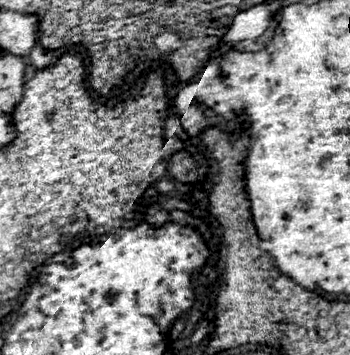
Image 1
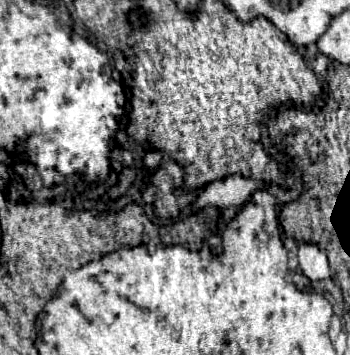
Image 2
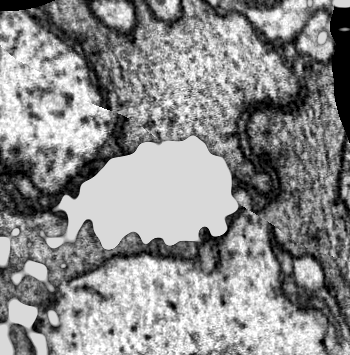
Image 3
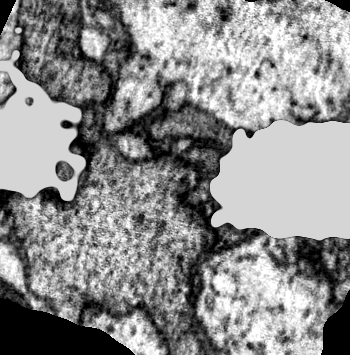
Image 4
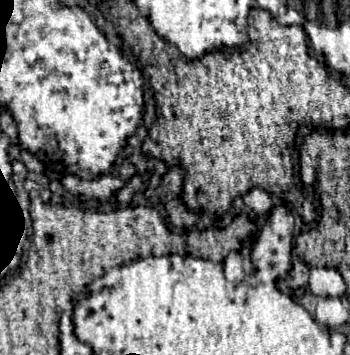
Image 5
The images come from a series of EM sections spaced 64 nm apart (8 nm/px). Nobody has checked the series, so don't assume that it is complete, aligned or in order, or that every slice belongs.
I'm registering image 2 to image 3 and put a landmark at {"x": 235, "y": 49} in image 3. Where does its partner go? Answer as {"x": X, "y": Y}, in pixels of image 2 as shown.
{"x": 259, "y": 52}

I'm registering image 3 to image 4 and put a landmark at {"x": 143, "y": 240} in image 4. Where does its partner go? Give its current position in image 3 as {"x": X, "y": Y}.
{"x": 161, "y": 106}

